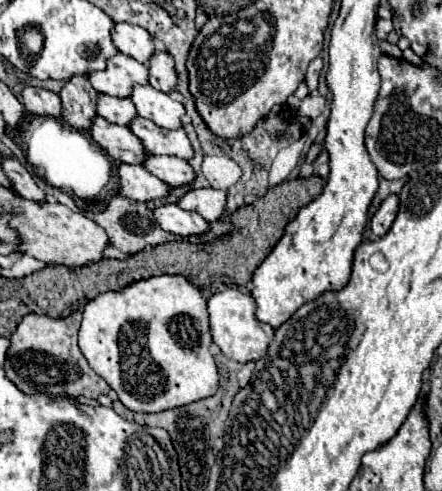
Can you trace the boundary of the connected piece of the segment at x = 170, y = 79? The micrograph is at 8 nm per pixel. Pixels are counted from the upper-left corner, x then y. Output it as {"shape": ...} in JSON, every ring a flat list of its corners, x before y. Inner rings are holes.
{"shape":[[155,54,149,62,149,84,165,94,177,90,177,70,171,54]]}

